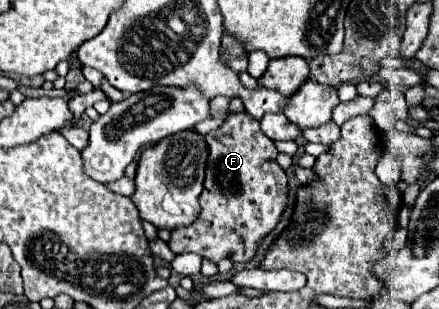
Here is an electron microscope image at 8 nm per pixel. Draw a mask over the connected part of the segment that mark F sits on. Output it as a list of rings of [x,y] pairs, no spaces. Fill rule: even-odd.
[[[231,113],[221,129],[205,135],[205,141],[209,145],[209,161],[207,161],[207,171],[205,171],[205,189],[199,197],[201,213],[191,225],[177,227],[171,231],[169,249],[173,253],[193,251],[215,263],[221,257],[231,257],[233,263],[249,261],[255,255],[259,241],[269,231],[273,231],[273,227],[277,225],[277,221],[285,209],[287,175],[275,161],[275,157],[277,157],[275,143],[269,137],[265,137],[265,133],[261,133],[259,121],[249,117],[249,113]],[[247,245],[251,245],[251,253],[245,253]]]

